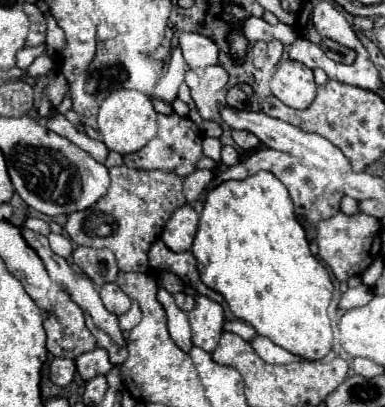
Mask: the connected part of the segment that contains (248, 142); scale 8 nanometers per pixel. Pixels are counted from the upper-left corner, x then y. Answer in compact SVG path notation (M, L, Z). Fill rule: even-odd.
M232 131L232 139L244 151L254 151L256 147L260 147L258 137L252 135L252 133L248 133L248 131Z

